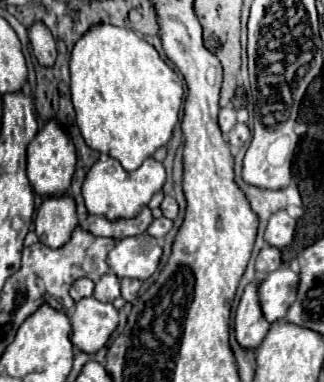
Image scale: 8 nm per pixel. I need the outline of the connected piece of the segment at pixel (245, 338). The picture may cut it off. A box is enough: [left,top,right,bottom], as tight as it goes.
[235,282,271,350]

